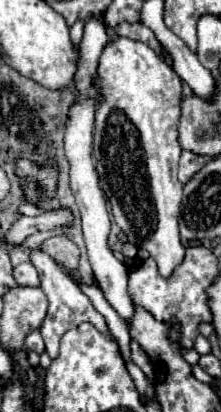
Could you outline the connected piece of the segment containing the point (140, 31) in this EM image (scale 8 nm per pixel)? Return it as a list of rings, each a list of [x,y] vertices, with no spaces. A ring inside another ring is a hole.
[[[119,24],[119,26],[117,26],[117,34],[119,34],[119,36],[125,36],[125,38],[129,38],[129,40],[137,40],[137,42],[147,44],[147,46],[153,48],[155,54],[159,54],[159,56],[165,54],[165,48],[161,46],[161,42],[159,42],[159,40],[155,38],[155,34],[153,34],[147,26],[143,26],[143,24]]]

